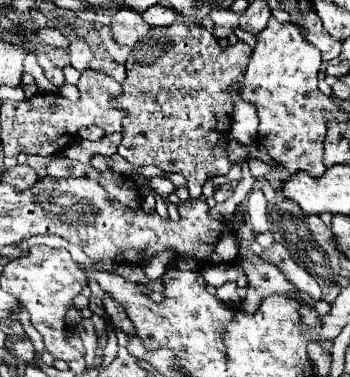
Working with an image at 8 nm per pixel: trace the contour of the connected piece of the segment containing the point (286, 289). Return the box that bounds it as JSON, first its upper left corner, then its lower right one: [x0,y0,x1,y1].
[240,253,294,311]

